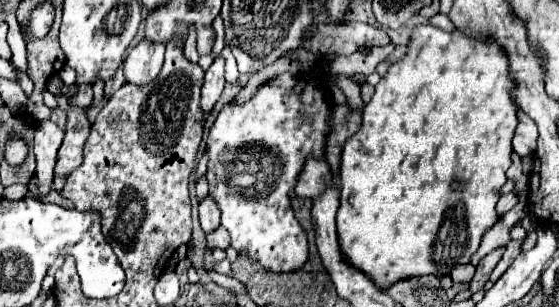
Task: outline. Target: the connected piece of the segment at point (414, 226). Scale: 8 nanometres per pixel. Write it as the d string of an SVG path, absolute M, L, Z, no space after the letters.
M417 25L411 33L411 41L407 45L407 53L395 61L387 75L381 77L379 85L375 87L373 99L365 105L363 109L363 123L361 129L347 139L341 155L341 205L337 213L337 233L339 233L339 245L343 249L343 255L349 257L351 265L361 269L363 273L371 275L377 287L387 287L393 281L399 281L403 277L415 277L415 275L437 275L443 277L451 273L455 265L469 263L471 255L479 249L483 233L499 219L495 205L499 201L499 189L507 181L505 173L511 165L511 155L513 155L513 135L517 129L517 109L519 105L513 101L511 93L515 91L515 79L511 77L509 71L509 55L505 49L491 41L491 39L475 39L465 35L459 29L453 31L443 31L433 25Z

